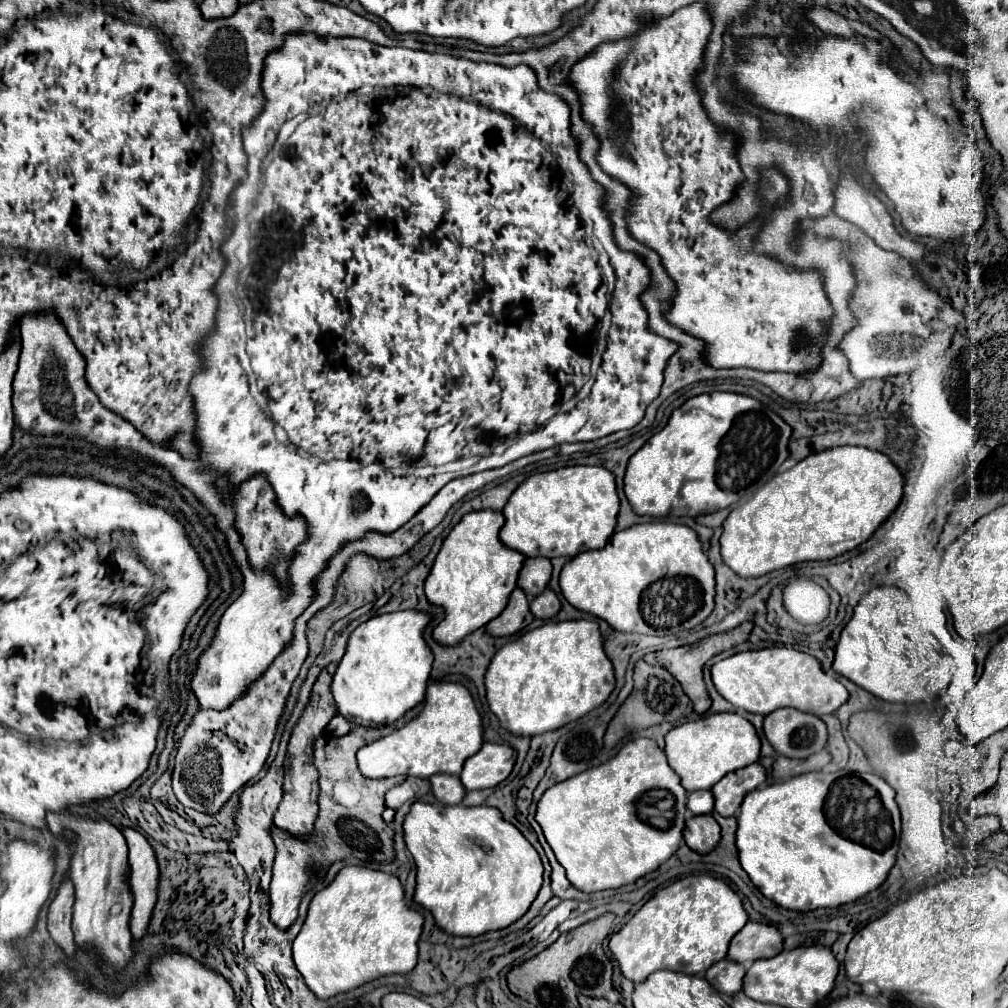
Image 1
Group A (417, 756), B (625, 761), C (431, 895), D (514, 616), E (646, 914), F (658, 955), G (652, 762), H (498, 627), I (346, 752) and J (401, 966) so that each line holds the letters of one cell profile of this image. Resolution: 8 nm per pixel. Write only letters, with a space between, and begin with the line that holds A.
A
B G
C
D H
E F
I
J

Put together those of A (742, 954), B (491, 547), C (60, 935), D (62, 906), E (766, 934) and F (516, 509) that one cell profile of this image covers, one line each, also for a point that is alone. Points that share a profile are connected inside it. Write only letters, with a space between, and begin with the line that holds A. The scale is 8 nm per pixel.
A E
B
C D
F

